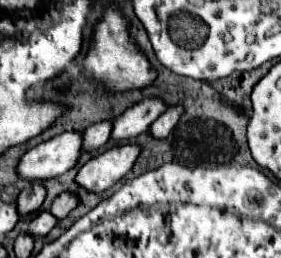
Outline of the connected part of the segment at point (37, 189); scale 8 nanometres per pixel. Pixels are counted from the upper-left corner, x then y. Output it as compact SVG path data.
M35 182L31 184L31 188L25 188L19 198L17 198L17 208L19 208L19 214L25 216L25 214L31 214L35 210L39 210L39 206L43 204L47 196L47 190L41 182Z

